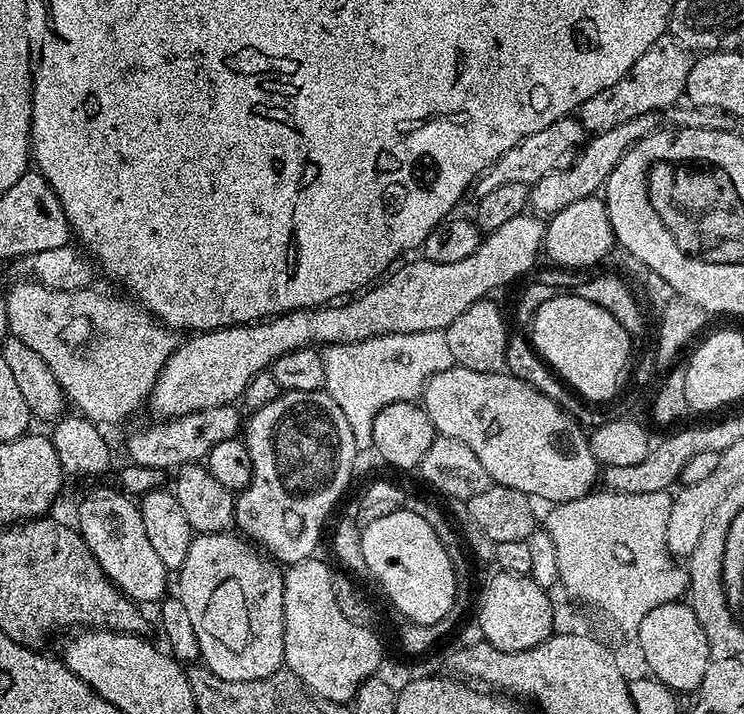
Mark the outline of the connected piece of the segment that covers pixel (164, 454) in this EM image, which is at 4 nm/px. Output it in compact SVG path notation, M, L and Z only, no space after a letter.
M235 405L210 407L204 411L191 412L170 420L158 420L148 428L134 431L128 438L129 459L147 468L176 470L188 464L196 464L207 459L210 450L218 442L233 440L241 431L240 420Z

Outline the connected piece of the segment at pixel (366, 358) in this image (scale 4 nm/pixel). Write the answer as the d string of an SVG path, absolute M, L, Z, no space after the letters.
M443 331L387 332L384 336L371 336L369 340L353 344L327 345L322 355L326 366L324 388L330 398L338 402L342 414L346 414L360 446L371 445L374 418L382 406L403 400L415 401L431 376L454 364Z

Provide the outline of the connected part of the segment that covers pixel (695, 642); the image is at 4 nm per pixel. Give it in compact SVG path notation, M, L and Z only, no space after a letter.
M677 602L654 606L654 610L642 618L634 636L640 639L640 652L648 663L647 671L655 679L677 694L695 693L699 689L702 678L706 678L708 643L706 634L702 634L702 626L698 626L698 618L694 618L691 604Z

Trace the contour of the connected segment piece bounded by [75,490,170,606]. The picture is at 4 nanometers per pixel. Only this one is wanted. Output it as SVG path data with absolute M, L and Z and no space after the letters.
M115 491L90 493L81 502L75 523L81 538L86 542L86 546L90 546L94 558L100 563L108 579L137 604L155 605L163 600L169 591L170 570L162 566L158 553L150 547L150 538L146 538L146 526L142 526L139 503L123 491Z

